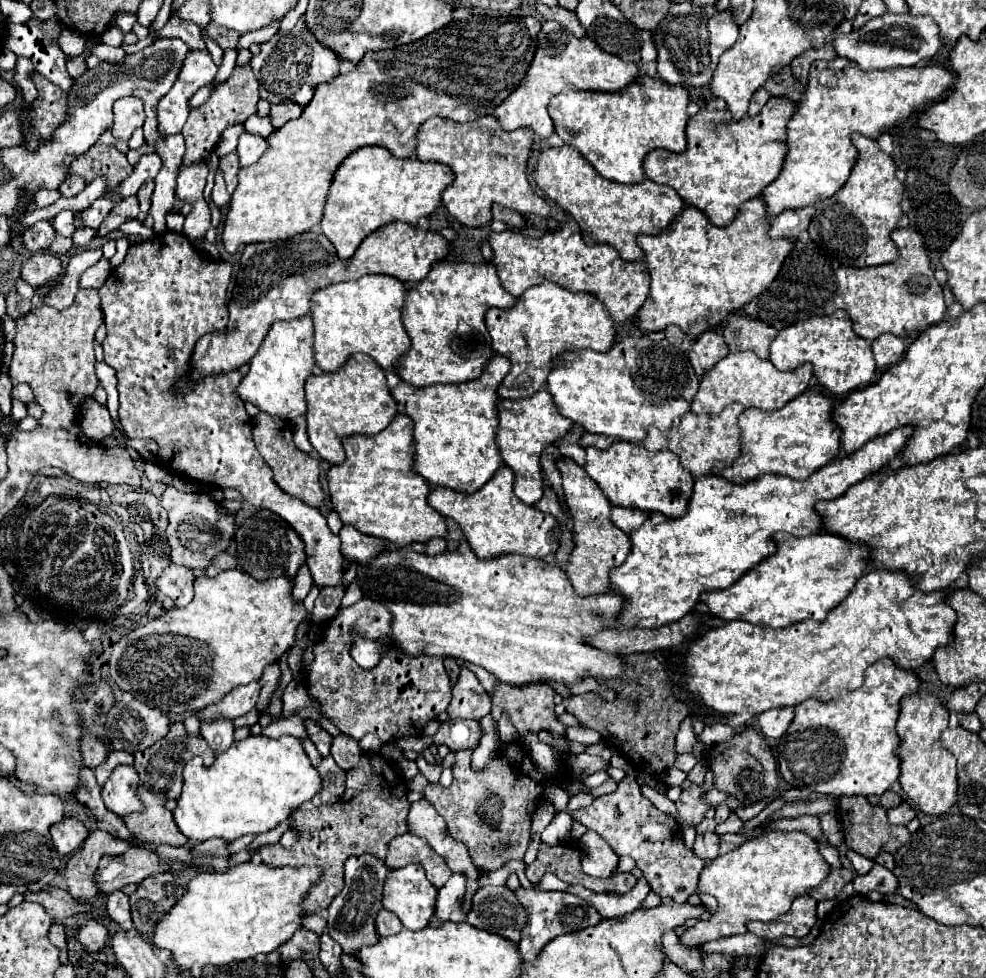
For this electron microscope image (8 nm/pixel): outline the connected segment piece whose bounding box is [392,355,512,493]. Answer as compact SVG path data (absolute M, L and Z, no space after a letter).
M494 355L492 363L484 367L478 379L458 385L430 385L412 387L402 381L392 389L392 397L404 407L414 421L416 439L416 473L420 473L432 487L450 487L462 493L474 493L480 485L504 465L500 449L496 447L498 431L498 387L510 371L510 361L502 355Z

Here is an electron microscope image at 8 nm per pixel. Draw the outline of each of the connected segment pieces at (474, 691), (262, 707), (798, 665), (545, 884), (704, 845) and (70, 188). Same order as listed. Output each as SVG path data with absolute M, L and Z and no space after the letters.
M462 667L456 685L452 687L452 701L448 705L450 719L472 719L480 721L490 713L490 697L486 689L480 685L476 675Z
M277 662L268 665L268 669L264 669L264 675L260 677L262 689L260 689L260 697L258 697L258 703L256 703L256 709L260 713L264 713L270 707L272 695L280 687L280 677L282 677L282 673L280 673L280 665Z
M874 569L870 571L868 575L864 575L854 591L846 597L846 601L842 601L842 605L838 605L836 609L832 609L832 613L828 613L828 617L816 625L816 621L808 619L808 621L800 621L800 623L794 623L794 625L788 625L784 629L772 629L772 627L764 627L764 625L752 625L748 621L728 621L724 627L716 627L716 629L710 629L706 631L704 635L700 635L690 647L688 647L688 655L686 655L686 689L690 693L696 693L700 695L700 699L720 711L720 713L752 713L752 715L760 715L762 711L768 711L768 709L774 709L774 707L794 707L802 701L806 701L808 697L818 697L818 699L830 699L830 697L838 697L842 691L854 691L858 689L862 683L864 683L864 671L884 659L884 657L890 657L894 659L894 663L906 671L914 671L918 667L922 667L926 661L932 659L934 651L942 645L950 645L954 641L954 625L956 625L956 611L946 603L948 601L948 595L952 593L952 589L944 589L944 591L932 591L932 593L924 593L916 587L916 583L912 581L912 577L908 573L900 573L900 571L890 571L890 569Z
M546 873L540 883L536 884L535 889L542 891L568 891L568 884L560 880L552 873Z
M702 833L696 837L696 843L694 843L694 855L698 855L700 859L704 861L712 861L716 855L718 855L718 845L720 845L720 839L716 833Z
M76 175L76 177L68 177L68 179L60 185L60 193L62 193L64 197L74 197L74 195L78 195L84 187L86 187L84 177Z

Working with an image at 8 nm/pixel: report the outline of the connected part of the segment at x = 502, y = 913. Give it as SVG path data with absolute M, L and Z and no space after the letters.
M482 887L472 897L472 907L466 913L466 923L492 931L512 941L520 941L526 913L508 887Z

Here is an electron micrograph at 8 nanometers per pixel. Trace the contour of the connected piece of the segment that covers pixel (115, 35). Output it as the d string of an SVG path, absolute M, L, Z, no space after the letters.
M108 27L108 29L102 33L102 43L112 45L112 47L120 47L120 45L122 45L122 37L124 37L124 33L122 33L118 27Z

